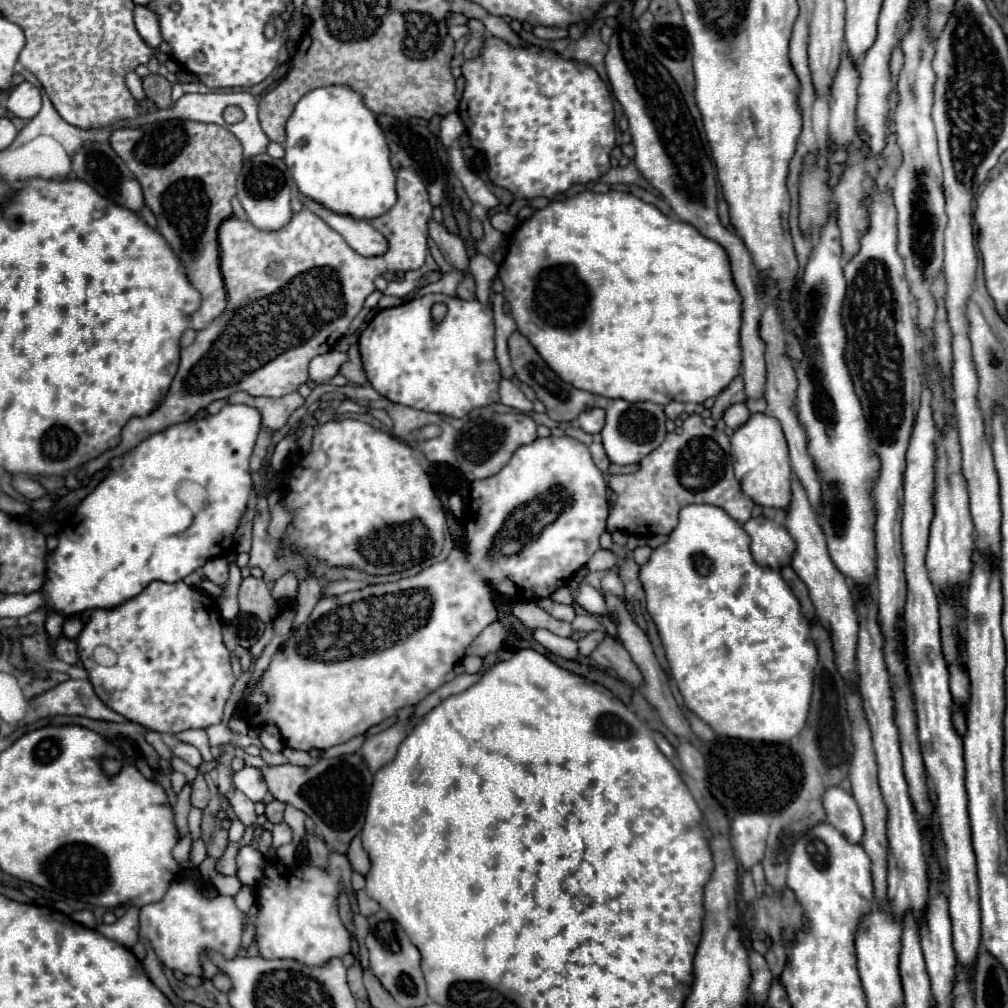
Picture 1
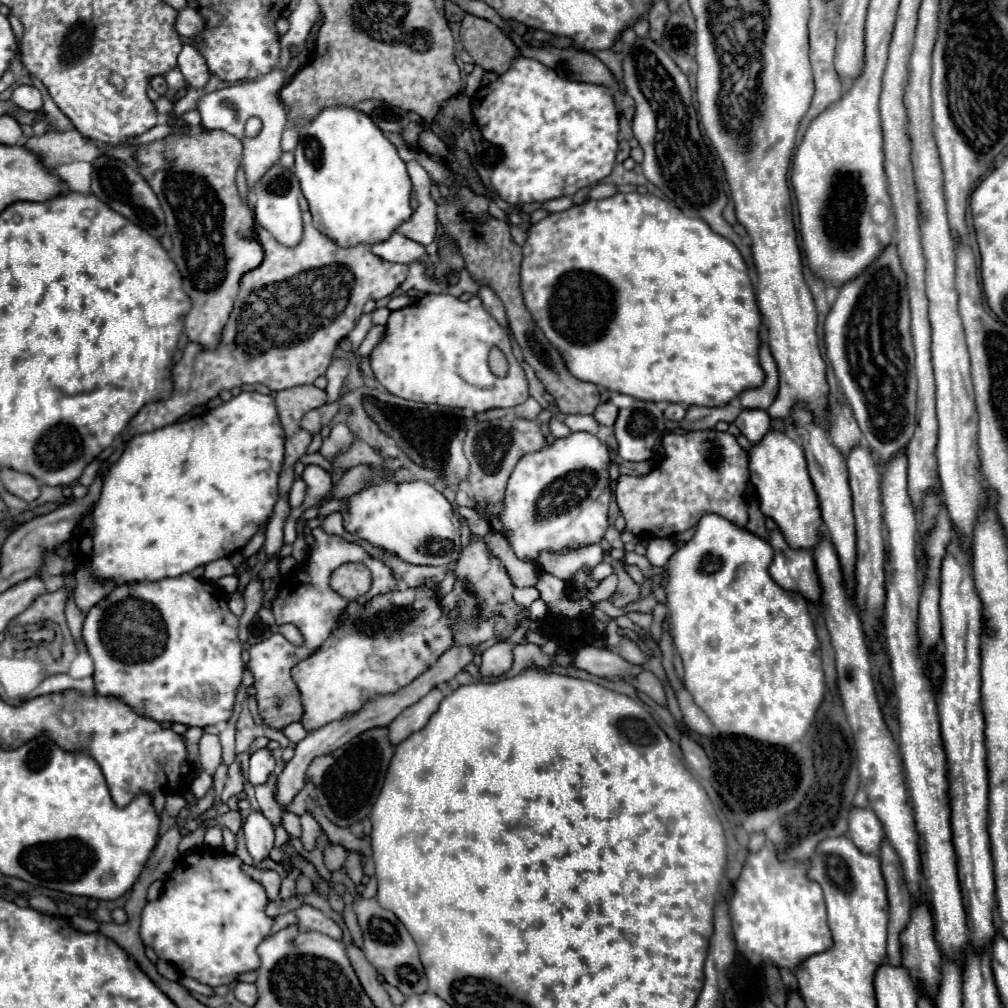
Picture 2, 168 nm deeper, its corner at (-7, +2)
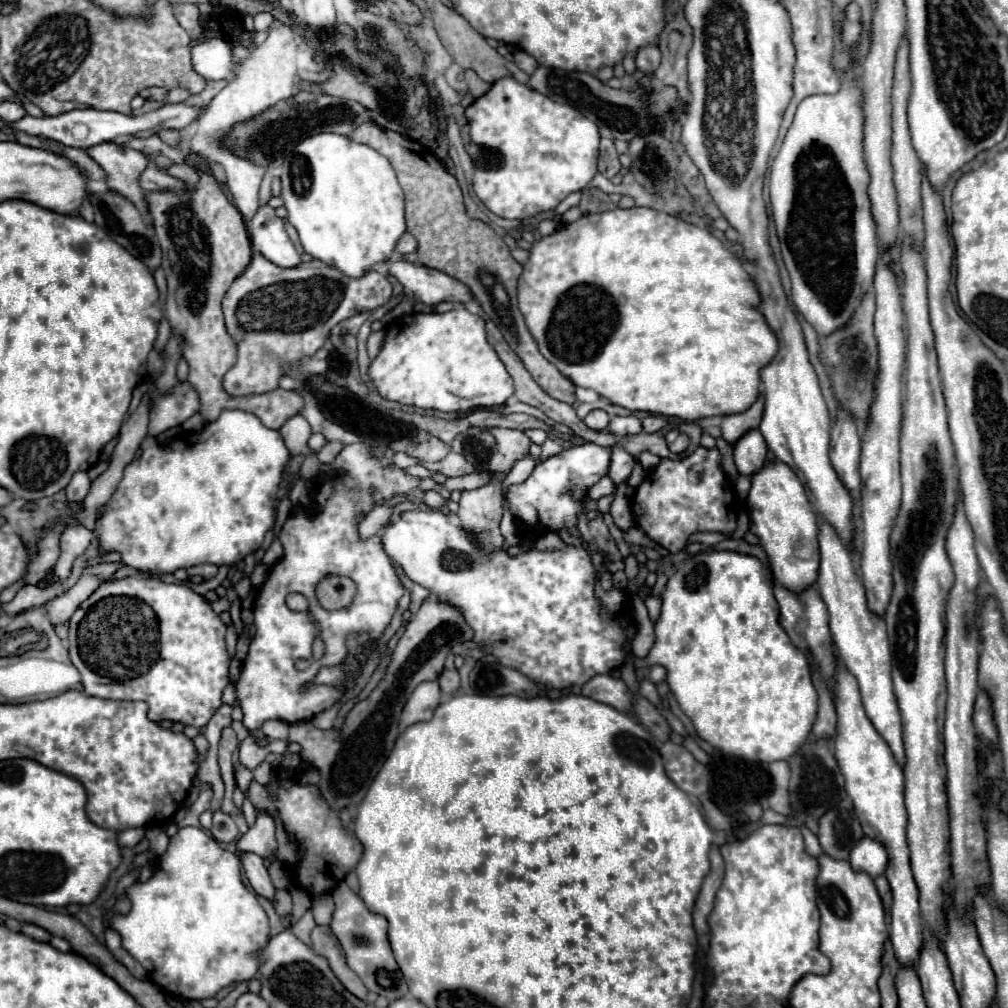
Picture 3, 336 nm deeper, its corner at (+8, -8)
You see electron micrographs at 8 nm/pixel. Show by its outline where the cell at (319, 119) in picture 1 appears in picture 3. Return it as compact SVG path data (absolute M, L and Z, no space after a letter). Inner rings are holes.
M321 132L301 140L295 146L289 158L287 174L281 174L281 198L289 212L287 222L299 232L303 250L313 258L339 268L351 278L359 278L375 264L385 262L405 232L403 192L389 160L377 150L357 144L343 134Z

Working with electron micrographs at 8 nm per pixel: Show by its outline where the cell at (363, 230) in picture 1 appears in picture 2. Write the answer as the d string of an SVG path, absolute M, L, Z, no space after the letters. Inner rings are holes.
M398 232L392 234L390 240L374 244L372 252L388 262L400 262L400 264L412 264L412 262L424 262L428 258L422 244L408 240L406 236L400 236Z

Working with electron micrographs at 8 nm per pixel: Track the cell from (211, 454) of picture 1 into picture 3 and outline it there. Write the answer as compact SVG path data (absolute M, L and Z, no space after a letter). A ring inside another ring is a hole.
M223 410L221 416L215 422L209 422L201 432L195 432L195 436L191 434L187 440L165 440L159 442L153 436L147 436L141 442L141 456L131 460L125 470L123 470L123 478L117 484L111 500L105 504L105 512L101 514L101 518L95 524L93 534L99 540L99 548L103 552L119 552L121 554L121 564L131 566L135 570L141 572L153 572L153 574L173 574L179 568L191 568L191 566L199 566L199 564L235 564L237 560L245 558L249 552L255 552L265 538L265 532L273 526L273 500L275 500L275 492L281 484L281 472L285 468L289 460L289 452L283 444L283 438L277 430L269 430L261 424L261 420L247 410Z

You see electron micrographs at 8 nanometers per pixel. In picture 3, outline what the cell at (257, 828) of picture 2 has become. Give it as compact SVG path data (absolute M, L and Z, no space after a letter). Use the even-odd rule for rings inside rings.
M243 852L241 856L241 864L243 864L243 872L249 880L249 884L253 886L253 890L261 896L265 896L267 900L273 900L273 884L269 880L269 874L267 874L267 868L263 864L263 858L253 854L253 852Z

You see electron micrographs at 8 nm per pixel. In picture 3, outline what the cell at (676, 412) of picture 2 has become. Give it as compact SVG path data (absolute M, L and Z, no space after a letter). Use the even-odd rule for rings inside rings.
M647 416L643 420L643 430L645 432L659 432L665 426L667 426L667 418L663 418L663 416Z

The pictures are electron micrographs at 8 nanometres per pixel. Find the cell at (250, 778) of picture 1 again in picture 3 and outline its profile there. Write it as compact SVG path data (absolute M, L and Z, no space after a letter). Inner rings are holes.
M247 738L241 742L241 748L239 748L239 762L249 768L249 770L255 770L267 756L267 748L259 748L255 744L253 738Z

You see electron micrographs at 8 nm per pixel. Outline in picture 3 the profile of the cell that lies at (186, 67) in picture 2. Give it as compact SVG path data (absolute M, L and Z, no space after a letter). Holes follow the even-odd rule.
M175 86L175 88L171 88L169 94L167 94L167 102L169 102L169 104L179 104L179 102L185 102L189 96L191 96L191 92L189 92L187 88Z

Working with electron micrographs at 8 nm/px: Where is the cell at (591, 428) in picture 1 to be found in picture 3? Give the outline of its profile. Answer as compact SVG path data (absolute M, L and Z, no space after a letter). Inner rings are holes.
M593 410L583 420L591 430L607 430L609 426L609 414L605 410Z

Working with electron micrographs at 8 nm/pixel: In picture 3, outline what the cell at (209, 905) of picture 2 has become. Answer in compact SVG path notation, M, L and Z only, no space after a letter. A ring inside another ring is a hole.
M181 828L169 842L167 852L161 856L159 860L159 868L155 870L155 874L147 880L147 882L137 882L127 890L127 896L131 900L131 912L127 916L115 916L111 920L111 928L119 930L121 940L123 940L123 948L149 972L149 978L163 988L167 994L183 994L183 998L189 1000L203 1000L203 998L213 998L221 988L233 984L233 982L247 982L257 974L257 958L253 958L253 952L261 950L265 946L265 942L269 940L269 922L267 922L267 914L261 908L261 904L257 902L257 894L251 894L245 884L241 882L241 860L237 854L223 850L205 830L201 828Z

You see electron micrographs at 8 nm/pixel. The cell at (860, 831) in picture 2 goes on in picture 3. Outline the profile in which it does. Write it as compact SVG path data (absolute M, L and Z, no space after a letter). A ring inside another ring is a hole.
M861 838L851 846L849 862L851 862L853 870L865 870L871 878L875 878L877 874L885 872L887 854L885 854L885 848L881 846L881 842L873 840L873 838Z

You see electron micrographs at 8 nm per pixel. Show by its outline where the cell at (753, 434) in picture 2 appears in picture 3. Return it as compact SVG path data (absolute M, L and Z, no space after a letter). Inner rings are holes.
M759 430L745 432L733 444L733 452L735 452L737 470L747 476L751 476L755 470L759 470L763 466L763 462L767 460L767 444Z

